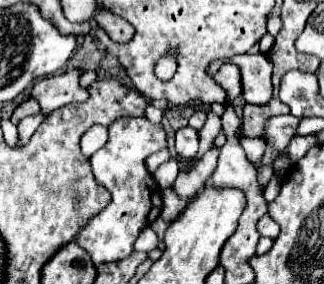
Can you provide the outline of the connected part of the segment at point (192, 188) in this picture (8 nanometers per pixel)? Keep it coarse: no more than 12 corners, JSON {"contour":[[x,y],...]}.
{"contour":[[208,150],[192,172],[180,172],[172,186],[178,196],[194,194],[210,182],[218,150]]}

